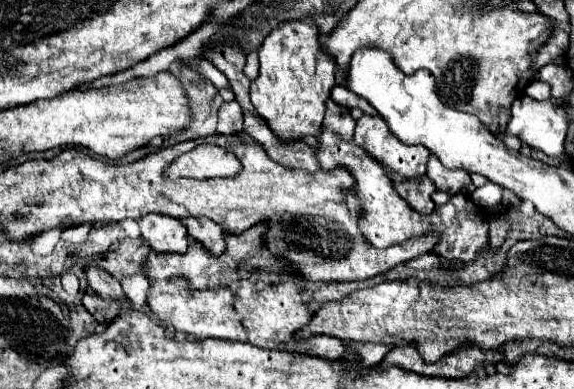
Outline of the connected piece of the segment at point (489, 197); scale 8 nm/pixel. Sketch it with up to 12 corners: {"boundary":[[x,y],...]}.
{"boundary":[[489,181],[470,195],[481,208],[502,201],[502,187]]}

